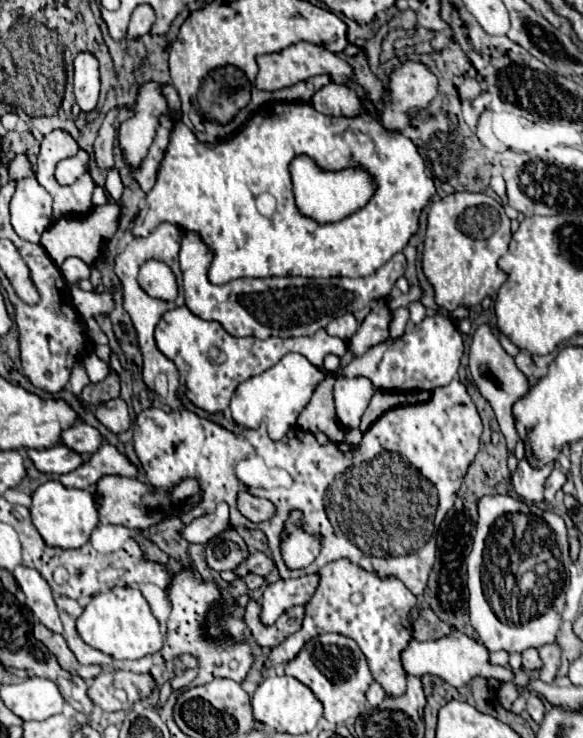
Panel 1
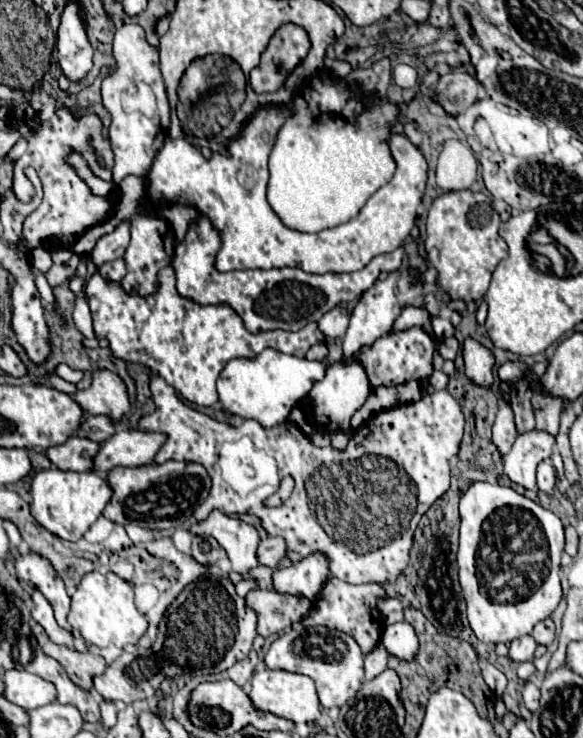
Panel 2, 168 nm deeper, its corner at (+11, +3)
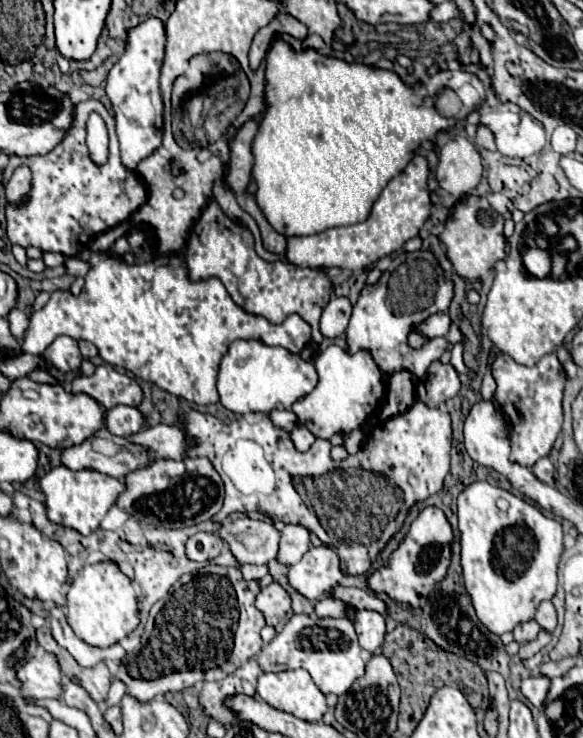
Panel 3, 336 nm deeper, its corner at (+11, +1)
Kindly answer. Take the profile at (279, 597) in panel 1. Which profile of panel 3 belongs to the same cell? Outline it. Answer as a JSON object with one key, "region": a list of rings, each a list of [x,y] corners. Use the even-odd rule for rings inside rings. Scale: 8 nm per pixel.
{"region":[[[312,547],[304,557],[290,567],[288,579],[308,599],[320,599],[344,577],[340,559],[332,547]]]}

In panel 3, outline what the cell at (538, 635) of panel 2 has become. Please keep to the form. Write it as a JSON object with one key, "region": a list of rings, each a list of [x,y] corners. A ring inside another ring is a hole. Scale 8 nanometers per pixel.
{"region":[[[552,601],[540,603],[540,607],[538,607],[538,611],[536,611],[536,621],[540,623],[542,629],[554,631],[554,627],[556,627],[556,609],[554,609]]]}

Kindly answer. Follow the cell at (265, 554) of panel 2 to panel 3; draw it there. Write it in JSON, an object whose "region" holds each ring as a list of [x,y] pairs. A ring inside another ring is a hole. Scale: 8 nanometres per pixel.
{"region":[[[284,525],[280,529],[280,551],[278,551],[278,561],[284,565],[294,565],[302,559],[302,555],[312,547],[310,535],[306,527],[300,525]]]}

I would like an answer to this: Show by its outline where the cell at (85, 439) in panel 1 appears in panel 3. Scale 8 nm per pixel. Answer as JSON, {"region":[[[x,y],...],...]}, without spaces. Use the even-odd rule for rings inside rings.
{"region":[[[116,405],[110,411],[106,411],[106,427],[118,437],[130,437],[138,433],[144,427],[144,423],[146,419],[138,407]]]}

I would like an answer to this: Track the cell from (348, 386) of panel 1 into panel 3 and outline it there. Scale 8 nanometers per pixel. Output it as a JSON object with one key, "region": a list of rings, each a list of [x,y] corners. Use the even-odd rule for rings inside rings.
{"region":[[[330,345],[312,359],[318,383],[314,391],[304,395],[292,405],[292,411],[298,417],[300,425],[306,425],[308,431],[318,439],[330,439],[332,435],[346,435],[364,425],[364,421],[384,403],[386,395],[386,377],[372,359],[370,351],[348,353],[338,345]]]}

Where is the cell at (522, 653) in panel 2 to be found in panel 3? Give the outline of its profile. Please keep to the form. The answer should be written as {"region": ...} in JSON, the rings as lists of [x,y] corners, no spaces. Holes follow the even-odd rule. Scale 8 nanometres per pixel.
{"region":[[[530,619],[528,623],[518,623],[514,627],[514,639],[518,643],[528,643],[538,635],[538,631],[540,631],[540,625],[536,623],[536,619]]]}

